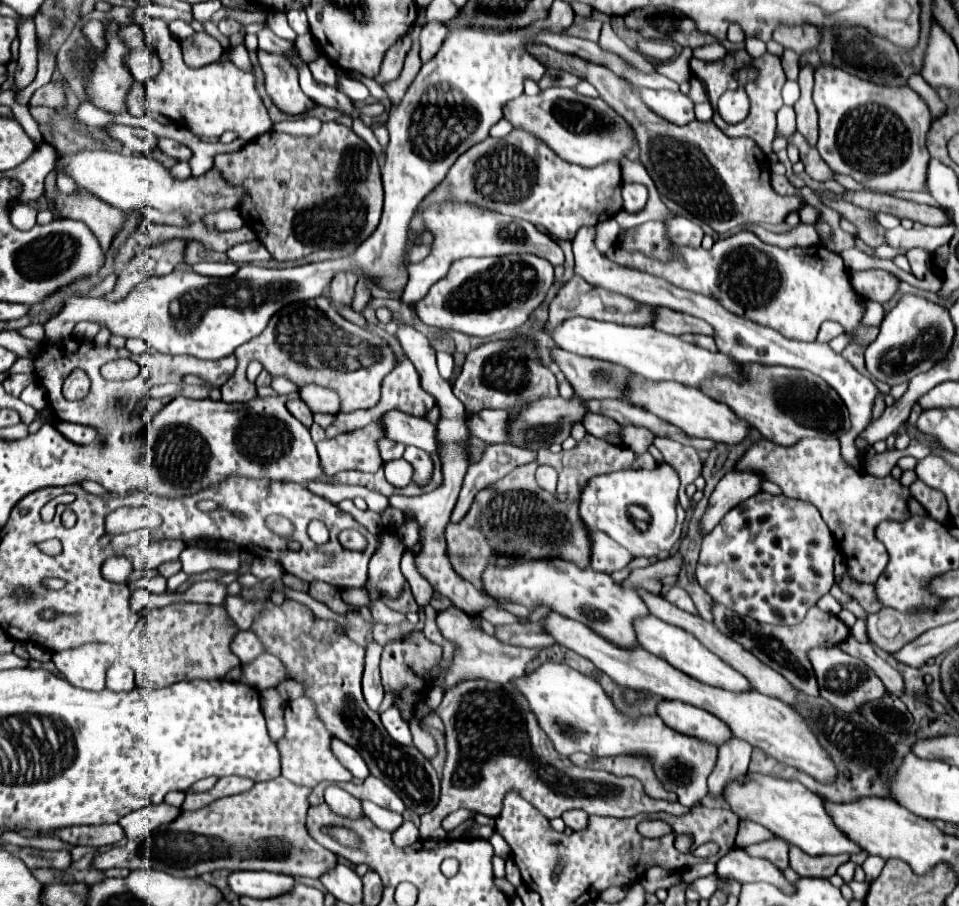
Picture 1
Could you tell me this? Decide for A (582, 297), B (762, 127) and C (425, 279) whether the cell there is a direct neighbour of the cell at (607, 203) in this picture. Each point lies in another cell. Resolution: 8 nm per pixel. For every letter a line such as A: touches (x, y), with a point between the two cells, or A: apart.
A: apart
B: apart
C: touches (496, 211)

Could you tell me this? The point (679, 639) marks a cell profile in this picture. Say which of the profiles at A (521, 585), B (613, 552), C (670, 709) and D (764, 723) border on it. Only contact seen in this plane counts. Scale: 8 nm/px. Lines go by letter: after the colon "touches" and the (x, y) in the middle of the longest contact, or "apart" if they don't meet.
A: touches (634, 628)
B: apart
C: apart
D: touches (688, 674)

